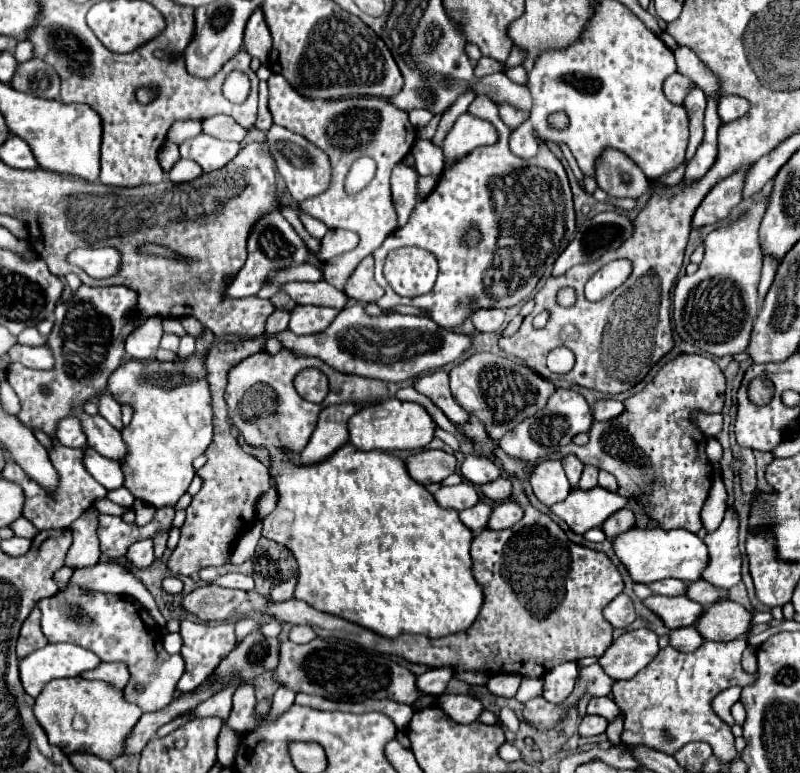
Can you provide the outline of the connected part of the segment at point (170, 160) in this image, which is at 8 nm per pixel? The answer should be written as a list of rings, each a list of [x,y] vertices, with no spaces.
[[[165,141],[163,147],[161,147],[161,153],[159,153],[159,163],[161,163],[163,171],[167,173],[167,169],[171,169],[171,167],[179,161],[179,157],[181,157],[181,155],[179,155],[177,145],[171,143],[171,141]]]

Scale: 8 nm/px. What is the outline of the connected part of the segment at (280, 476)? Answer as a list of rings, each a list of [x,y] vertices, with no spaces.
[[[345,443],[315,465],[299,465],[291,451],[275,449],[269,473],[275,481],[279,503],[261,521],[261,535],[283,543],[297,559],[299,579],[295,599],[389,639],[401,633],[443,637],[473,625],[483,601],[483,591],[471,573],[469,545],[473,533],[461,523],[455,509],[439,507],[433,495],[409,477],[403,459],[387,451],[363,453]]]

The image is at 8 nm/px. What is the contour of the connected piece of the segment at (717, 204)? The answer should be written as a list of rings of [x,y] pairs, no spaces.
[[[747,163],[739,167],[733,175],[717,181],[711,191],[705,195],[701,205],[693,215],[693,227],[703,227],[707,223],[717,223],[729,215],[729,211],[741,201],[745,177],[753,165]]]

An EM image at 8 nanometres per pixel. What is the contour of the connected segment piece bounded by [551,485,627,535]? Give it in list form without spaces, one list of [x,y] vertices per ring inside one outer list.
[[[597,485],[595,489],[589,489],[589,491],[583,491],[583,489],[571,491],[569,497],[553,505],[551,511],[559,519],[563,519],[571,531],[583,535],[593,527],[601,527],[605,519],[609,519],[625,505],[627,505],[627,499],[623,495],[607,491]]]

